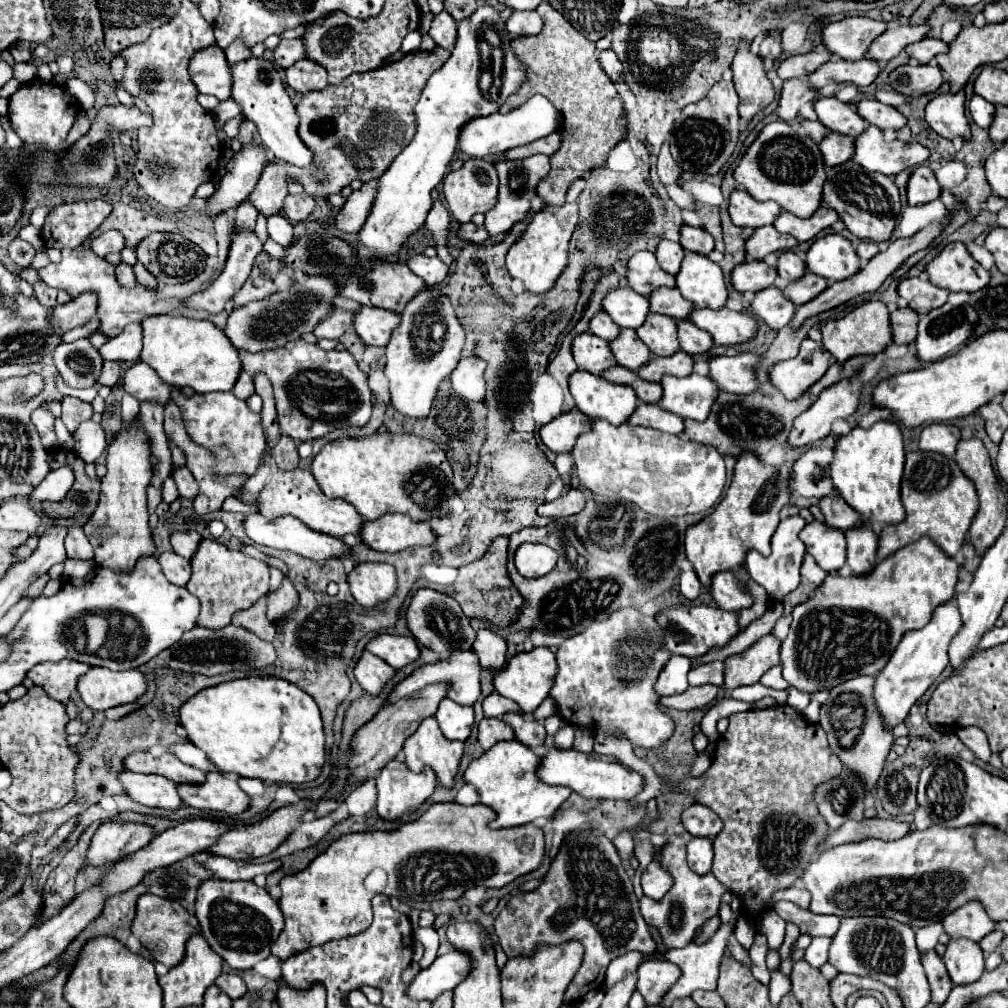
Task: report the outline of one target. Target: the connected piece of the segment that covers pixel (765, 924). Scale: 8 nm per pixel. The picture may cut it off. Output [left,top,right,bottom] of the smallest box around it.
[758,908,786,948]

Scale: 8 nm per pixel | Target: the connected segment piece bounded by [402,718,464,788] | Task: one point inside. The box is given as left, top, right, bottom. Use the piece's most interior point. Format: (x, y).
(426, 748)

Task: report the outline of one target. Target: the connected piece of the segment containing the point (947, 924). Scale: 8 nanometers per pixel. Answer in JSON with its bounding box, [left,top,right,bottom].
[942,902,996,942]

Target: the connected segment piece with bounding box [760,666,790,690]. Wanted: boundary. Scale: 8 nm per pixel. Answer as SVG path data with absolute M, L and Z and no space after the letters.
M774 666L774 668L772 668L760 682L766 684L766 686L770 686L770 688L776 688L776 690L786 690L786 688L790 688L790 684L782 678L782 670L780 670L780 666Z

